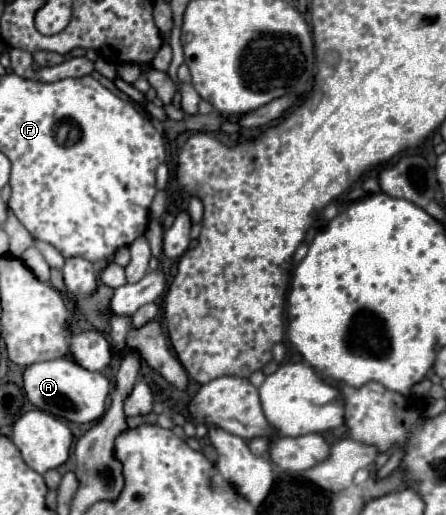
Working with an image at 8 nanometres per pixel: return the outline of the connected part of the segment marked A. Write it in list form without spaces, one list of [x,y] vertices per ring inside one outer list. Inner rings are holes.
[[[52,359],[34,363],[24,369],[24,393],[32,405],[52,413],[56,417],[68,419],[72,423],[90,423],[104,415],[106,397],[110,393],[110,381],[102,373],[92,373],[82,369],[78,363],[68,359]]]

